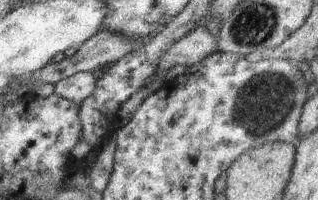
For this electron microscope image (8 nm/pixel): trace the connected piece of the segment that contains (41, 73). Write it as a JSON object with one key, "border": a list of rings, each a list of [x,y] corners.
{"border":[[[99,30],[77,48],[75,54],[60,62],[50,62],[31,76],[40,83],[54,85],[61,79],[80,72],[97,72],[129,54],[143,39],[128,39],[123,35]]]}

